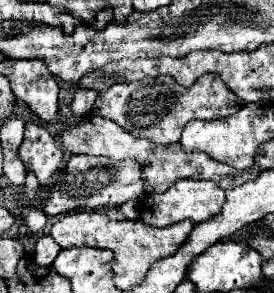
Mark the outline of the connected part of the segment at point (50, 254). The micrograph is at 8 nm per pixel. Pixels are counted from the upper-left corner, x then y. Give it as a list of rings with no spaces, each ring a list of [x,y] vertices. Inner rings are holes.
[[[43,235],[37,239],[35,243],[35,249],[33,249],[33,261],[41,267],[51,267],[57,253],[61,251],[61,247],[53,241],[51,235]]]

